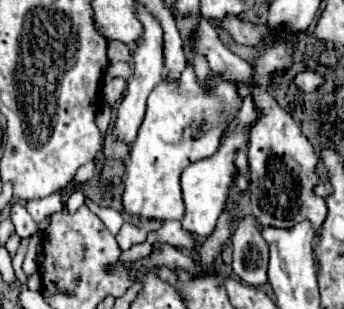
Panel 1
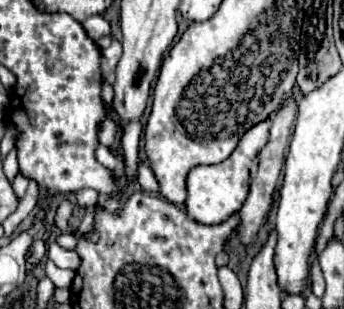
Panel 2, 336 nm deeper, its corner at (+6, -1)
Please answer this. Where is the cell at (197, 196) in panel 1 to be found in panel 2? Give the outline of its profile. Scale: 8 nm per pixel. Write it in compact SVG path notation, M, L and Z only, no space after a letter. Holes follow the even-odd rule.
M267 118L265 122L259 122L257 126L247 130L243 134L241 142L237 144L237 148L233 150L233 154L227 160L223 160L221 164L195 166L193 170L189 170L187 202L185 202L185 210L187 210L189 218L193 218L195 222L201 222L201 224L209 224L209 226L221 224L243 206L247 192L249 192L249 182L257 173L259 164L257 154L269 140L269 122L271 122L271 118Z

